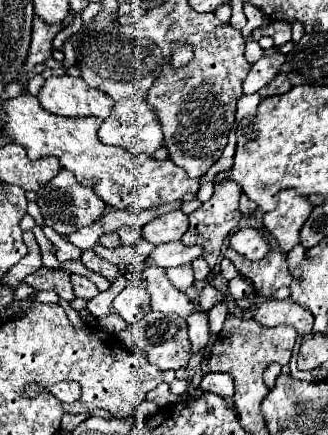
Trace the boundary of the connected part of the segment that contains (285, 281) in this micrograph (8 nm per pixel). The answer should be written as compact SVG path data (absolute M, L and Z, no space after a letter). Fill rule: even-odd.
M233 249L225 251L225 257L233 261L237 271L251 281L253 289L261 297L273 297L279 287L291 285L291 273L287 267L287 259L281 251L271 251L261 261L249 261Z

